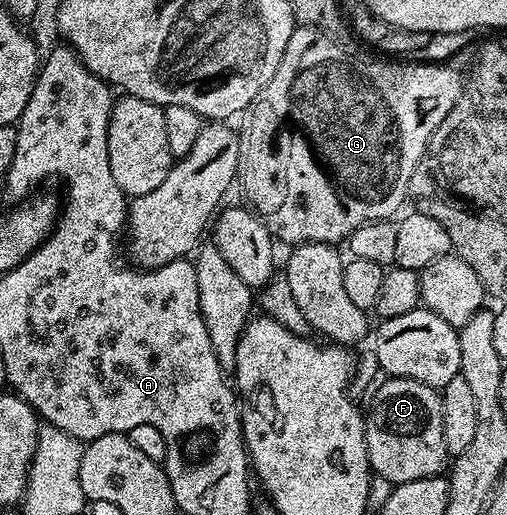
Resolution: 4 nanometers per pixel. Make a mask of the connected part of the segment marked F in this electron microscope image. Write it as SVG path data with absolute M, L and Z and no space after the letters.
M388 377L383 381L364 415L368 463L373 472L379 478L381 475L388 485L441 474L449 466L450 456L446 441L442 441L440 391L413 379Z

